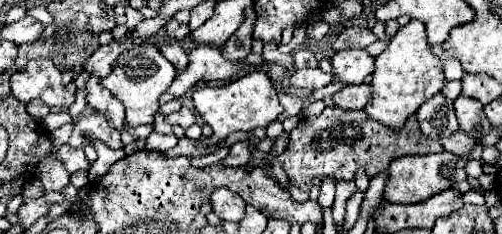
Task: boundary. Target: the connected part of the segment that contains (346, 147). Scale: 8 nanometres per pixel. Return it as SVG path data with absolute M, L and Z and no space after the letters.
M325 107L325 111L311 119L301 119L297 129L291 131L291 141L287 149L277 157L283 165L289 181L309 191L311 179L319 177L333 177L337 181L353 181L355 173L363 169L369 179L383 173L389 163L403 155L433 155L443 153L443 145L437 139L425 139L419 131L417 115L411 115L401 131L391 131L389 127L381 125L379 121L371 119L365 111L343 111L339 107Z

